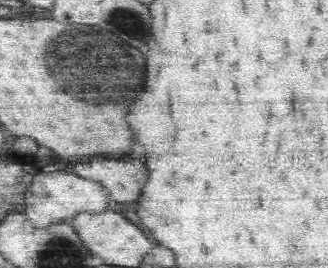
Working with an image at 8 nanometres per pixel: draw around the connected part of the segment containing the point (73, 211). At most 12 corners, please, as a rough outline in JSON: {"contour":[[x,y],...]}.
{"contour":[[39,171],[25,213],[44,228],[108,207],[91,177]]}

